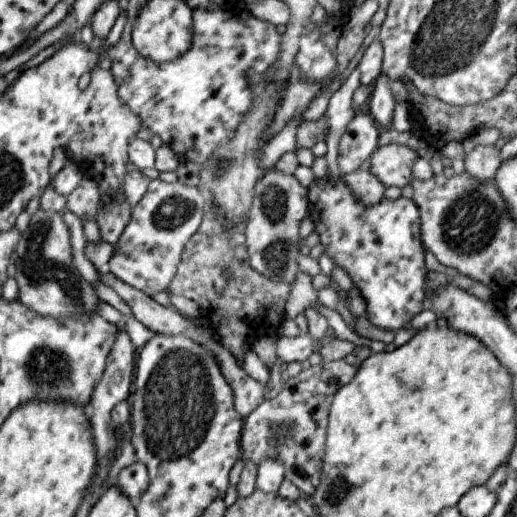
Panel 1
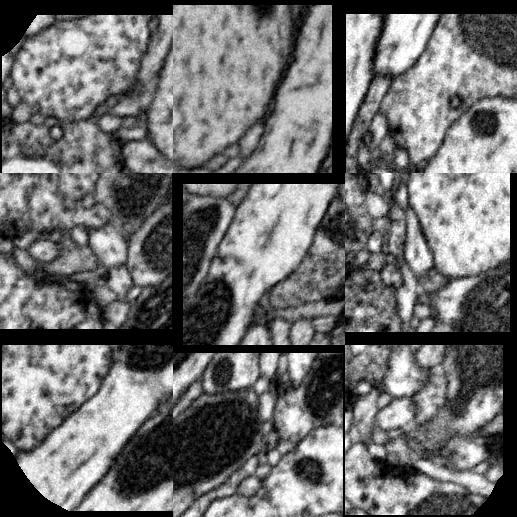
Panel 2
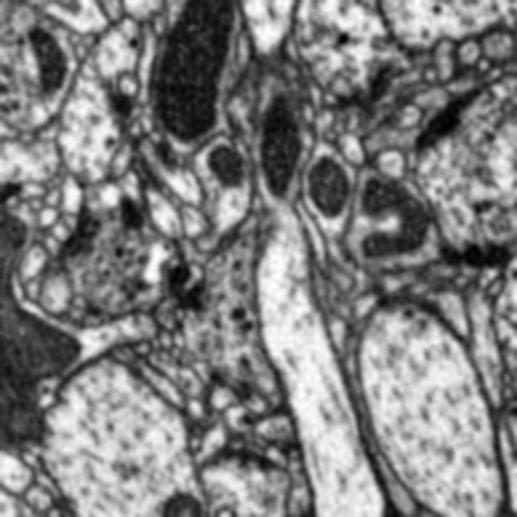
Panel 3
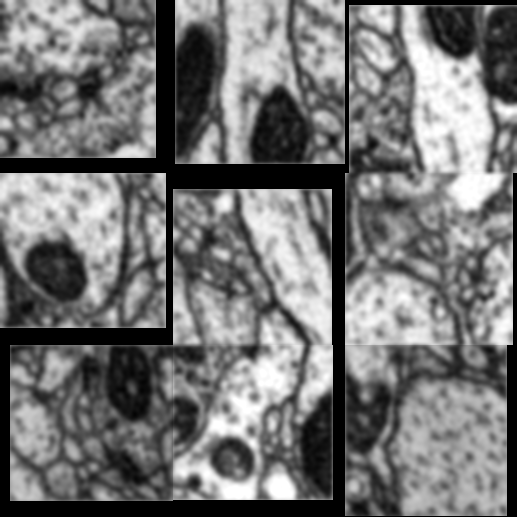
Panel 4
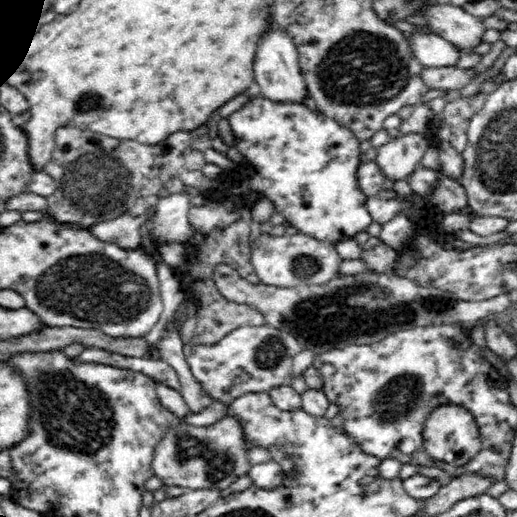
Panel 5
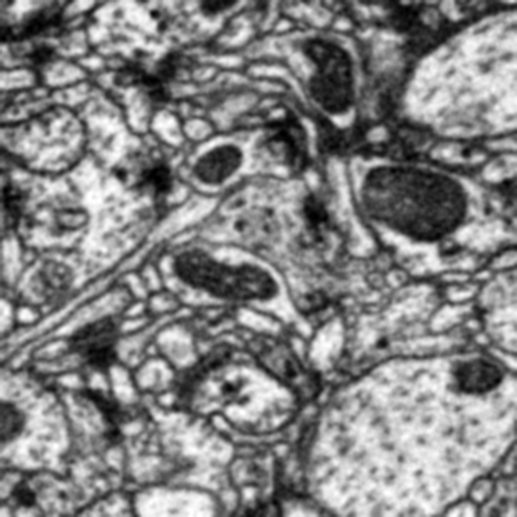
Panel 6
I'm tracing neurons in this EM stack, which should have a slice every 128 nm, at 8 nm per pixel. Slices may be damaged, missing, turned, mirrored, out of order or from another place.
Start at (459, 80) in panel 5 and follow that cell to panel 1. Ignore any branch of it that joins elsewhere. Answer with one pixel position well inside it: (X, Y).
(482, 163)

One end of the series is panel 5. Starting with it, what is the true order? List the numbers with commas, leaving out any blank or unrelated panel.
5, 1, 6, 3, 2, 4

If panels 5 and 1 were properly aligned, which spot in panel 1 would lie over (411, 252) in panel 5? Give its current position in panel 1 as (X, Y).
(313, 116)

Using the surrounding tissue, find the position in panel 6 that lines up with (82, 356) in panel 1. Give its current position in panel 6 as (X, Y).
(381, 100)

